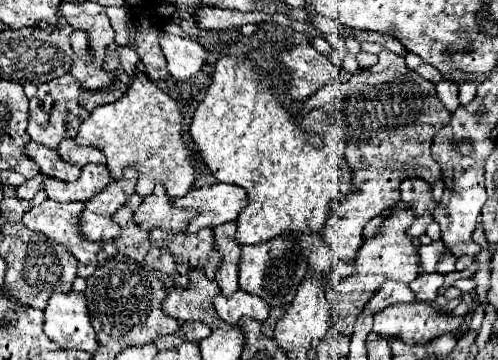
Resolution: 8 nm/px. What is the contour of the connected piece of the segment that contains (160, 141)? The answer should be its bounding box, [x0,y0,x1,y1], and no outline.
[74,72,196,198]

